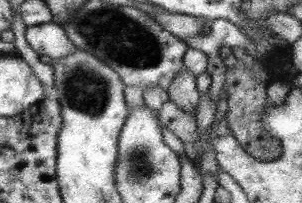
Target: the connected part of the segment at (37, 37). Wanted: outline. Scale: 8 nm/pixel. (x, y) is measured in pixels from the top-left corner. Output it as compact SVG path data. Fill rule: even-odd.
M52 22L25 27L24 37L32 51L50 57L53 62L77 50L62 27Z

